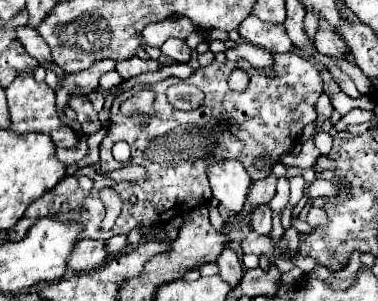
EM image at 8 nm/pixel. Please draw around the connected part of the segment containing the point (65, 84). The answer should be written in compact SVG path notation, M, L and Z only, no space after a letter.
M99 60L89 70L83 70L79 74L63 74L59 76L59 84L55 88L57 94L57 110L63 112L63 104L69 102L69 96L87 96L97 90L99 78L105 72L111 72L115 68L113 60Z

